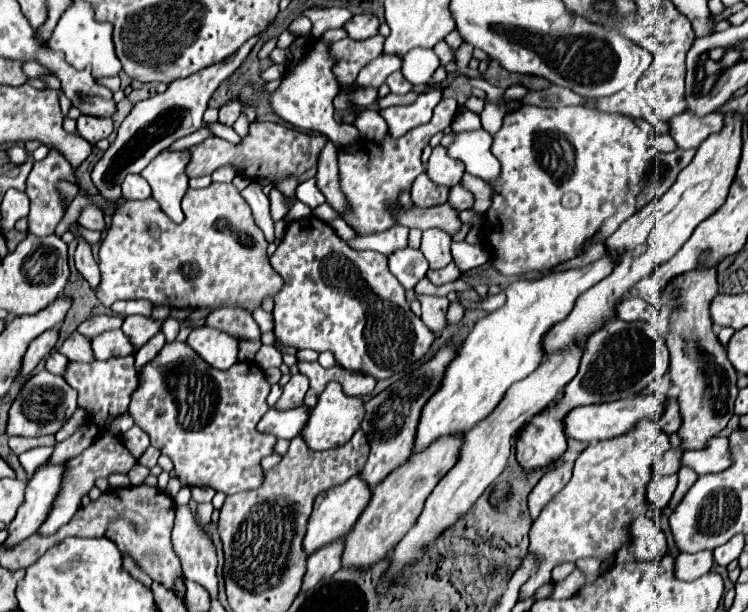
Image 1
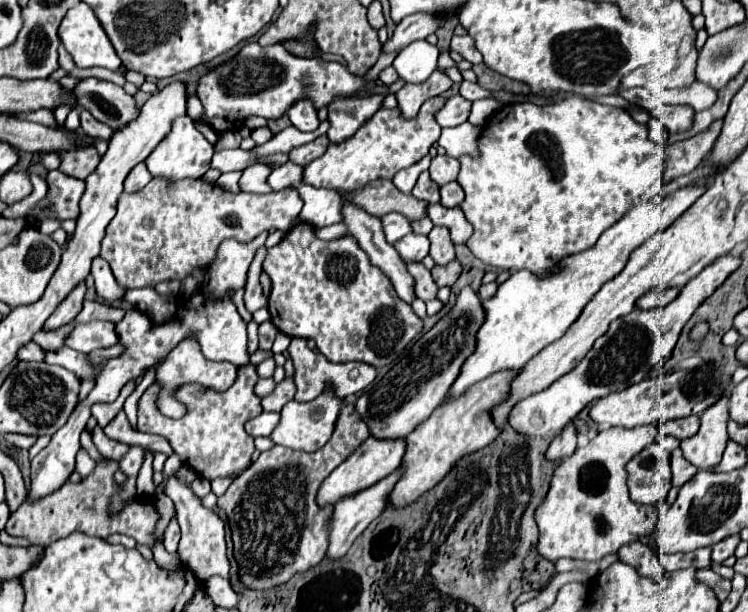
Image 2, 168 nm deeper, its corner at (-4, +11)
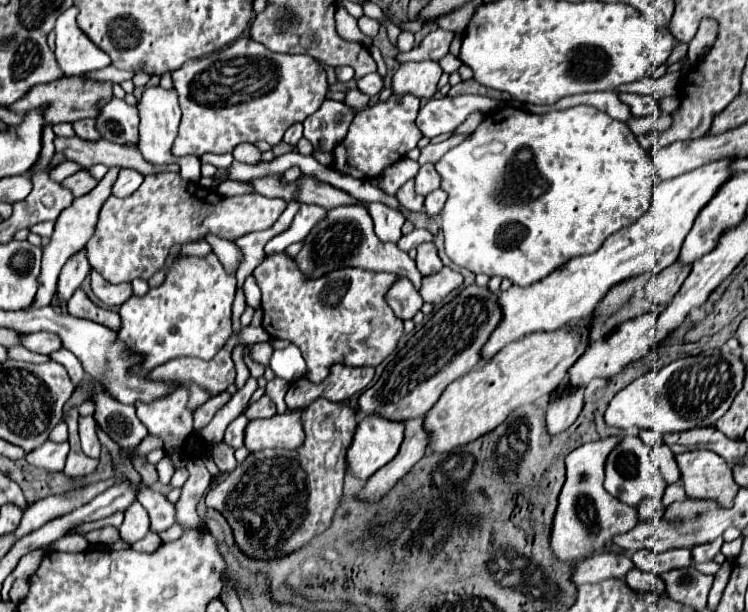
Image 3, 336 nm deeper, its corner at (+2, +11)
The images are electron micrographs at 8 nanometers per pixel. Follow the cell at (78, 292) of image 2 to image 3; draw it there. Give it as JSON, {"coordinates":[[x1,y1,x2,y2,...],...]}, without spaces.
{"coordinates":[[80,251,68,261,58,279,58,301,68,301,72,293,82,285,84,277,90,273,90,263,86,259,86,251]]}

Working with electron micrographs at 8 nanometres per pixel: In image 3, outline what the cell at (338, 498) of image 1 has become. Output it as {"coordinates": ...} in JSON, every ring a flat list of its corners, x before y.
{"coordinates":[[368,415,360,421,354,441,346,453,348,473,356,479,370,479,380,467,394,459,404,437,404,423]]}

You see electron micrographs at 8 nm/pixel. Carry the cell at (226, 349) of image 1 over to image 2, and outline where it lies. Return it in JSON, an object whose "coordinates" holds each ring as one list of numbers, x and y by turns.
{"coordinates":[[182,341,182,345,174,347,170,351,170,357,166,357,166,361,162,365,158,365,156,369,156,379,154,383,160,387,158,391,158,399,156,399,156,407,164,417,170,419,180,419,186,415,186,405,182,401,178,401,174,397,174,393,184,387,184,385,192,385,198,383,204,389,214,389,214,391,226,391,234,381,236,381,236,373,238,367,230,365,228,361,216,363,216,361,206,361,202,357,202,353,198,353,198,345,194,345,194,341]]}

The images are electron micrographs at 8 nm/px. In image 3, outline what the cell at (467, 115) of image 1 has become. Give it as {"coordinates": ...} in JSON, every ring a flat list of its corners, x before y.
{"coordinates":[[458,95,458,97,432,97,424,103,418,113,416,125,424,137,438,137,442,133,454,131,472,111,488,113,500,103,482,95]]}

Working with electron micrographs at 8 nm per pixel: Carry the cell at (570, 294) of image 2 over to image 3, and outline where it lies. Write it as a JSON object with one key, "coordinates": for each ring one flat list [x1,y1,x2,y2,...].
{"coordinates":[[722,159,702,165,680,177,668,181,659,180,652,191,650,209,632,225,612,233,612,237,608,237,596,253,570,259,566,265,562,265,562,269,556,269,534,285,512,285,510,289,502,291,498,295,502,321,482,347,482,363,488,363,488,359,492,359,512,341,520,341,522,337,528,337,536,331,556,331,582,317,588,317,612,285,628,277,650,275,672,265,678,259,682,241,688,235,700,209,732,175,728,163,730,159]]}

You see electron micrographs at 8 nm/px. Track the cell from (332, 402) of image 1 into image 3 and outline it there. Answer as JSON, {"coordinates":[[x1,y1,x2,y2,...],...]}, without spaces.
{"coordinates":[[276,413,268,419,250,421,246,427,246,441,244,445,250,451,262,451,268,447,278,449,298,449,304,443,304,427,302,427,302,413]]}

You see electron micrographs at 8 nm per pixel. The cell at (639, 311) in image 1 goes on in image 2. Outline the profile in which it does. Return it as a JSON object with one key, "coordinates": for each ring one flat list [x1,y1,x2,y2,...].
{"coordinates":[[672,287,672,289,664,289,664,291,650,291,650,293,646,293,640,301,638,301,638,307,640,309,654,309,654,307,664,307,664,305,668,305,672,299,676,299,676,295,680,293,680,289,678,287]]}

